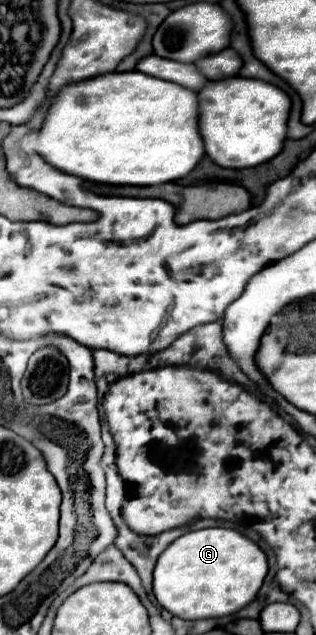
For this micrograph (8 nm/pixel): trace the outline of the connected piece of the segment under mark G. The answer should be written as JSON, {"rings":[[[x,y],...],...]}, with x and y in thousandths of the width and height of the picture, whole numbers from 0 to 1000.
{"rings":[[[677,830],[563,846],[500,877],[487,896],[494,946],[570,975],[658,975],[734,969],[804,946],[848,902],[835,868],[778,843]]]}

